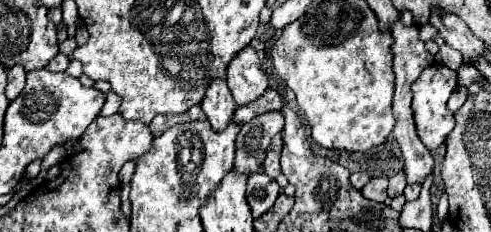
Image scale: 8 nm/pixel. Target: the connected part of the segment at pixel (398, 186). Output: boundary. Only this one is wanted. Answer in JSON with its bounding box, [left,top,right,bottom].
[387,172,407,198]

